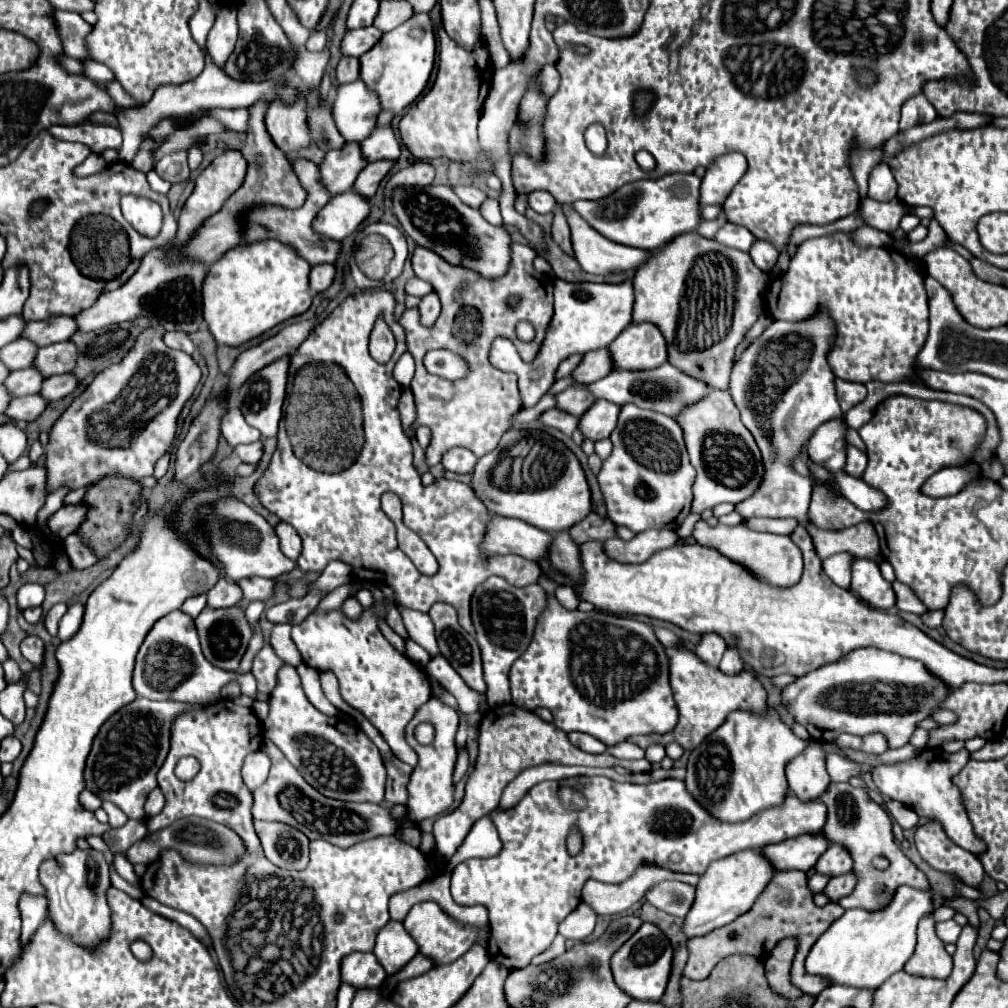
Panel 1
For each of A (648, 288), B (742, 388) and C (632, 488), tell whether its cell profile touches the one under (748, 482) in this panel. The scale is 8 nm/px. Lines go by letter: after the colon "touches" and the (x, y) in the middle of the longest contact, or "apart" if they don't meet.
A: touches (719, 389)
B: touches (755, 442)
C: touches (690, 461)

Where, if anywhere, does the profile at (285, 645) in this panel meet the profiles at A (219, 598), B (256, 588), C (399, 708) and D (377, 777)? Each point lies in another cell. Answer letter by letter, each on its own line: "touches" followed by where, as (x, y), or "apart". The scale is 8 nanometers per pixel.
A: apart
B: apart
C: touches (295, 645)
D: touches (290, 665)

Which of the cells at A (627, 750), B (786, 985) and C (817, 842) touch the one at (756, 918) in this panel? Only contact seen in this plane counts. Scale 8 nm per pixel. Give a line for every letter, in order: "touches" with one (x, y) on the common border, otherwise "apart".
A: apart
B: touches (792, 961)
C: touches (792, 868)

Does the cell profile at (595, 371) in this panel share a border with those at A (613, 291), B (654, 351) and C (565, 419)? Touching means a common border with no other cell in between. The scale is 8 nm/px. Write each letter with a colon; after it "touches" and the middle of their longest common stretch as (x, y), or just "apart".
A: touches (595, 349)
B: touches (611, 357)
C: apart

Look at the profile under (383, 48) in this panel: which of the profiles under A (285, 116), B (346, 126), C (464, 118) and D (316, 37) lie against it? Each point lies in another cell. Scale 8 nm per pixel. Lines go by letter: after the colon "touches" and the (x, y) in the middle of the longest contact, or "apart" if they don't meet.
A: apart
B: touches (372, 90)
C: touches (411, 105)
D: apart

